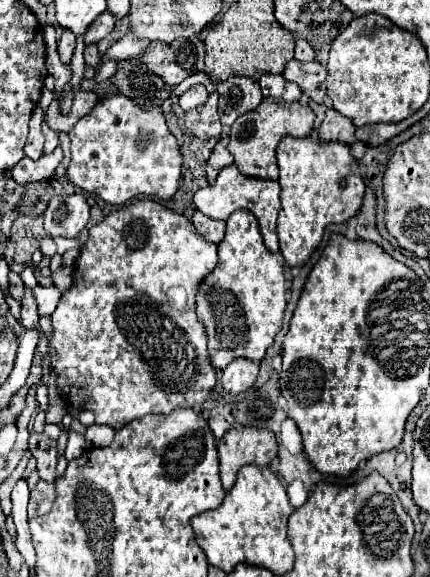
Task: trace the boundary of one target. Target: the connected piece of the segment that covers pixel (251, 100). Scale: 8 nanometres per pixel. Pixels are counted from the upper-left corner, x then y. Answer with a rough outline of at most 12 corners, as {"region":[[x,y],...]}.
{"region":[[204,73],[186,79],[206,85],[220,95],[222,125],[256,109],[262,101],[260,85],[232,75],[214,83]]}

